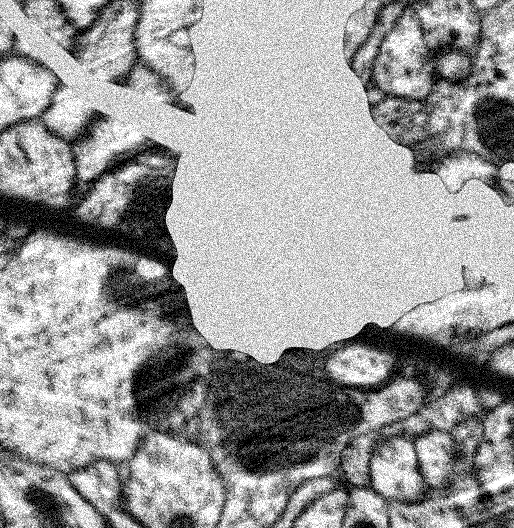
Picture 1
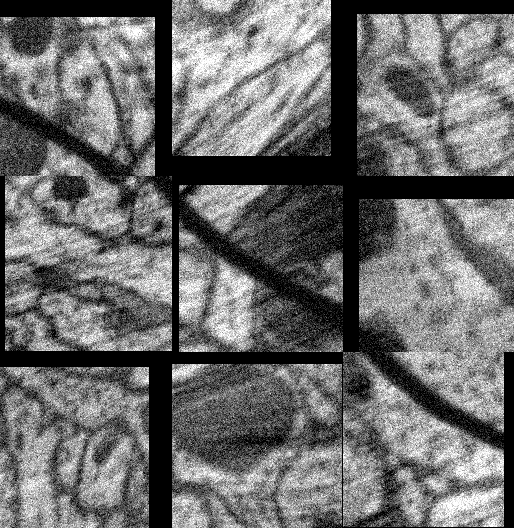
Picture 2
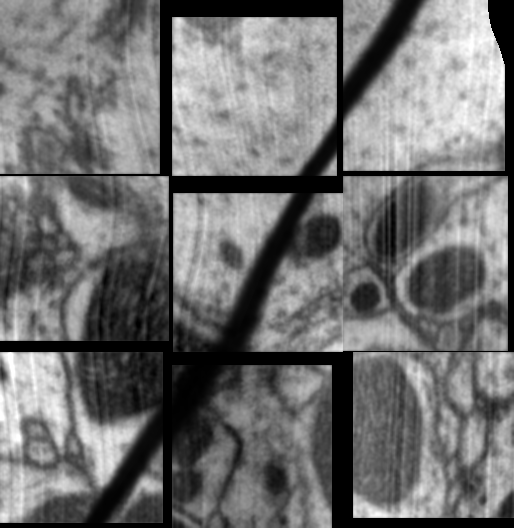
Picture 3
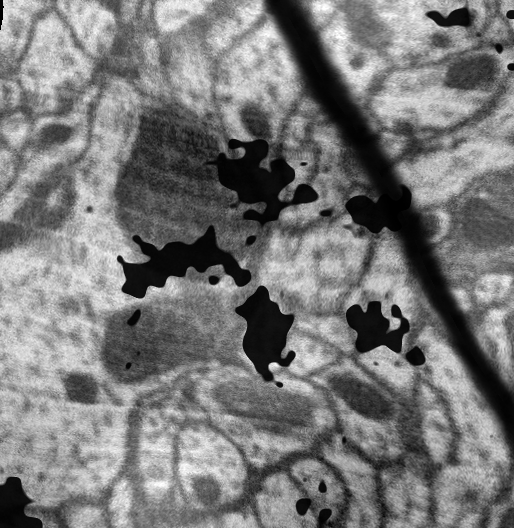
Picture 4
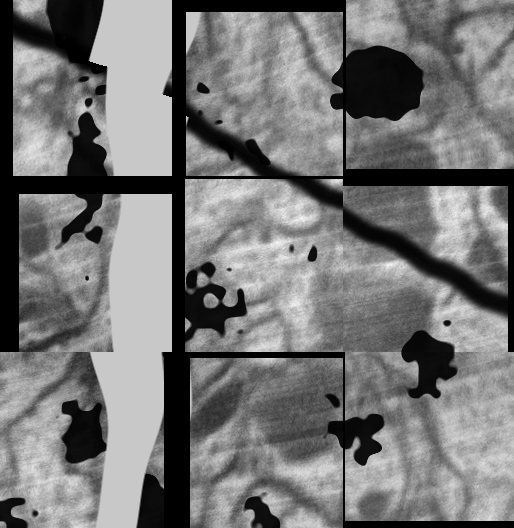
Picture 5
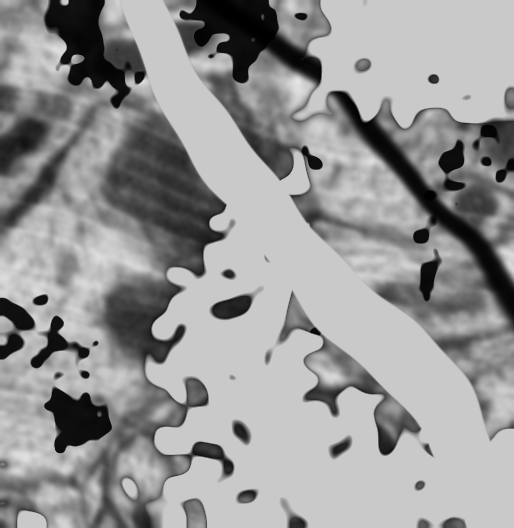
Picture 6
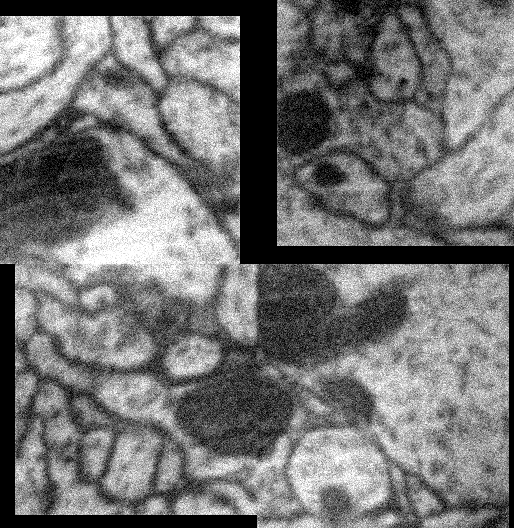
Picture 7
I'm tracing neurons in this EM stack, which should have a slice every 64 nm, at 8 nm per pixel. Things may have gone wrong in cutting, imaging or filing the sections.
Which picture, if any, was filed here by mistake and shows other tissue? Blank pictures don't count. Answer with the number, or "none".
3

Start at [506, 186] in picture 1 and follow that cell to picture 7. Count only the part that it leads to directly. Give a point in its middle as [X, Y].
[348, 185]

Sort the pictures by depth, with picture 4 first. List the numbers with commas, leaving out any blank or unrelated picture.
4, 5, 6, 2, 7, 1

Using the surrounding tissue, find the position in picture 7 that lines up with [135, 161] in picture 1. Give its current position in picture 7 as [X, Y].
[94, 125]

